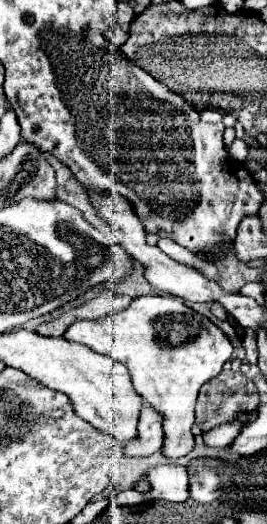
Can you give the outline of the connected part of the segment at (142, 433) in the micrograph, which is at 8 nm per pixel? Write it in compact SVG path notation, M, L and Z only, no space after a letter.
M143 403L139 425L137 425L137 437L133 441L127 441L123 445L123 453L127 457L147 457L161 449L163 443L163 431L161 431L161 415L153 411L147 403Z

